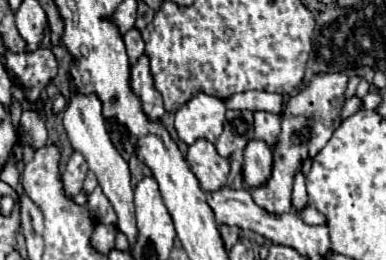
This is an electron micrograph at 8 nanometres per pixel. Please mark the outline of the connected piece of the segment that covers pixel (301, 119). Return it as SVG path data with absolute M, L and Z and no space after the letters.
M329 73L329 75L315 75L305 89L301 89L295 97L289 97L285 109L283 109L283 121L281 121L281 135L279 143L273 151L275 165L271 179L253 189L253 201L263 207L269 213L289 213L291 207L291 187L295 171L301 167L301 163L307 157L315 157L325 143L331 139L333 131L341 125L341 107L345 103L345 89L347 89L347 77L341 73Z

